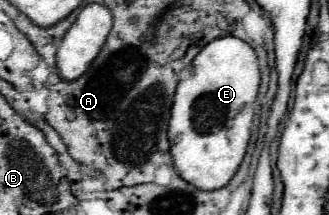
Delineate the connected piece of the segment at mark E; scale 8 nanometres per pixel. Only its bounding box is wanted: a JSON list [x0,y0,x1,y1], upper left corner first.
[169,35,261,191]

